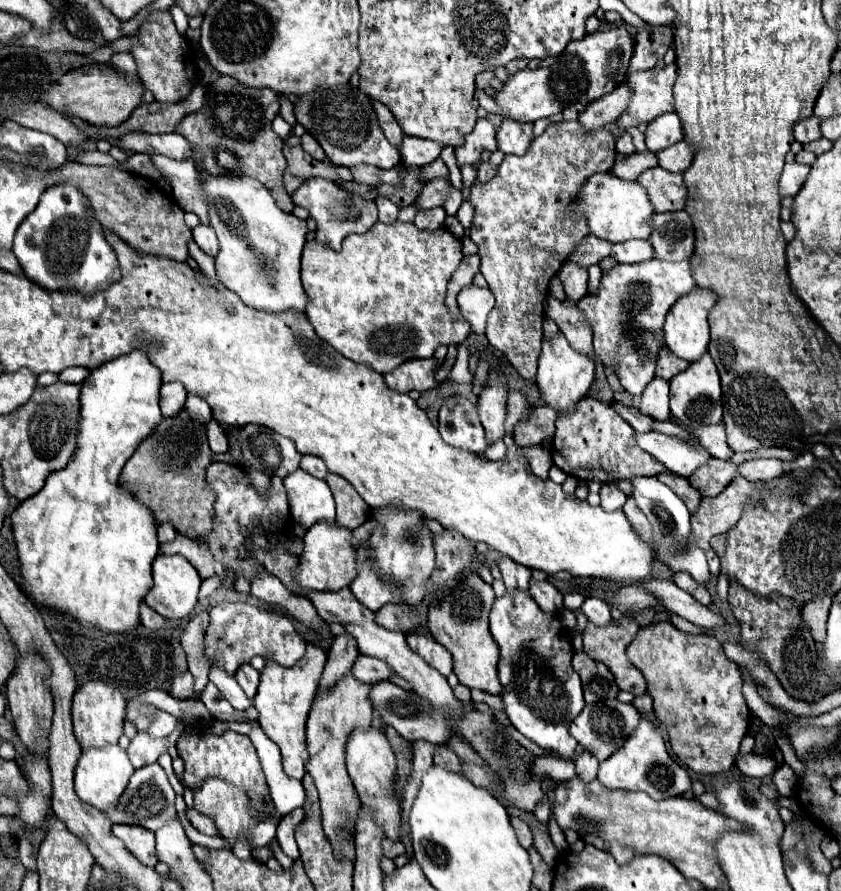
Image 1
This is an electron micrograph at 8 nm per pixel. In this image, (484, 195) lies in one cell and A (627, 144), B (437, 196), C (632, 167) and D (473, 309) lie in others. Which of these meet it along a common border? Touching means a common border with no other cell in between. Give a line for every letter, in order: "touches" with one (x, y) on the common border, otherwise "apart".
A: touches (615, 143)
B: apart
C: touches (614, 162)
D: touches (491, 309)

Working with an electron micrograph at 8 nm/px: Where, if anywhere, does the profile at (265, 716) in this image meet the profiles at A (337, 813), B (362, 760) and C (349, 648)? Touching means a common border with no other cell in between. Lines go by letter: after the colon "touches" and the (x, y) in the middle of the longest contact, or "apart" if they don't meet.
A: touches (305, 730)
B: apart
C: touches (322, 670)

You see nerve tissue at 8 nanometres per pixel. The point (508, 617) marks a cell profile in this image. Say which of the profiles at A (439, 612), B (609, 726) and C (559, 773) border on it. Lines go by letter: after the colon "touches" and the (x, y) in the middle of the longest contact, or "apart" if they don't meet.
A: touches (496, 645)
B: touches (572, 720)
C: touches (563, 758)

